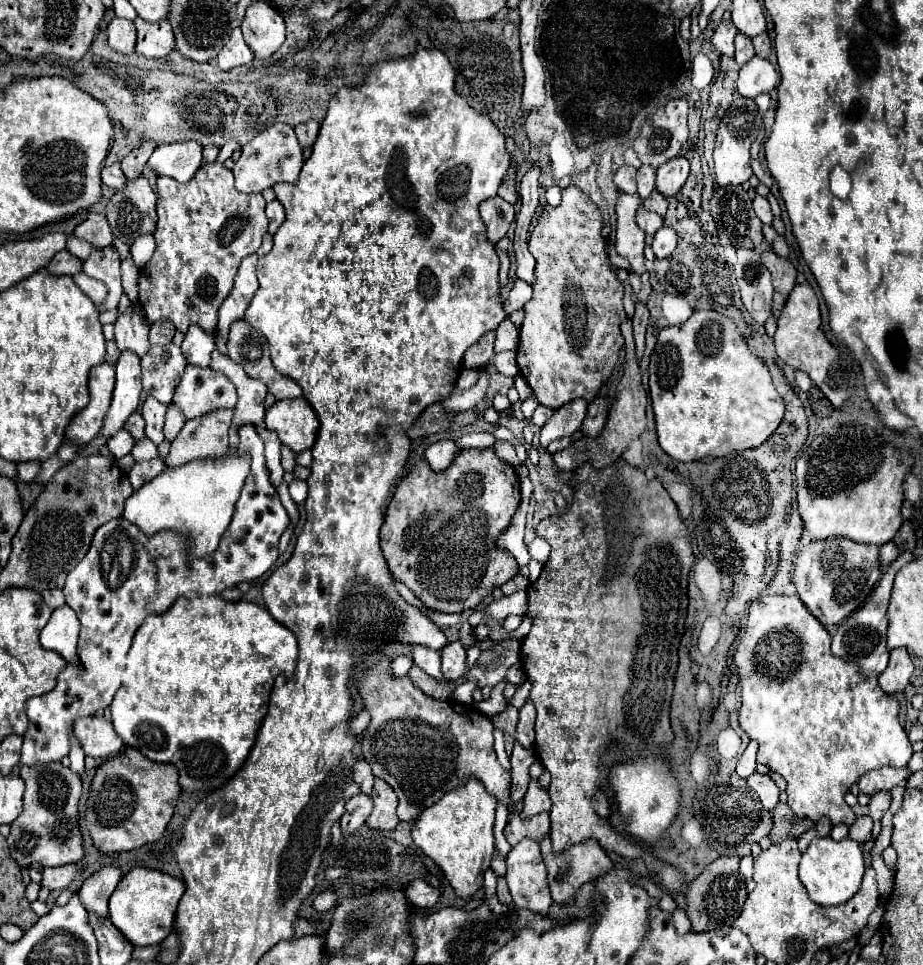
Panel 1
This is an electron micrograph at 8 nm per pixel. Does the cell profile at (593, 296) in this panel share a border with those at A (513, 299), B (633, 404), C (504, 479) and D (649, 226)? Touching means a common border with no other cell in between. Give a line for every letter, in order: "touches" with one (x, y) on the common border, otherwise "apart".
A: touches (531, 297)
B: touches (621, 333)
C: apart
D: apart

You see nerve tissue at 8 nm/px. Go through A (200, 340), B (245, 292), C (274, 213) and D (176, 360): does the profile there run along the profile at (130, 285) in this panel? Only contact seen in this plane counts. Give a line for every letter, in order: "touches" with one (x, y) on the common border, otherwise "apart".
A: apart
B: apart
C: apart
D: apart

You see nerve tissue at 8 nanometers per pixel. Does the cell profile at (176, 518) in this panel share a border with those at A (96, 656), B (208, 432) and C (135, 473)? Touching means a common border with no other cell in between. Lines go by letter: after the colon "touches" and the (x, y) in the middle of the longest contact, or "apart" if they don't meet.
A: touches (181, 536)
B: touches (198, 458)
C: touches (151, 479)

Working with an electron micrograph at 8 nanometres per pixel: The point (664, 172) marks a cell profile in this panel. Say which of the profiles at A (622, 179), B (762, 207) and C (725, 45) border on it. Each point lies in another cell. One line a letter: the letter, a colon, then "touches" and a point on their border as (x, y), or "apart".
A: apart
B: apart
C: apart

